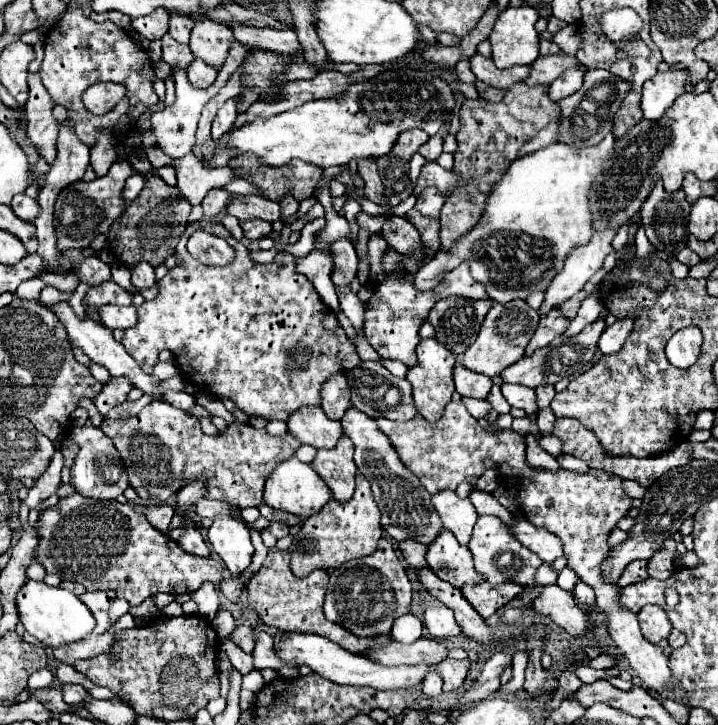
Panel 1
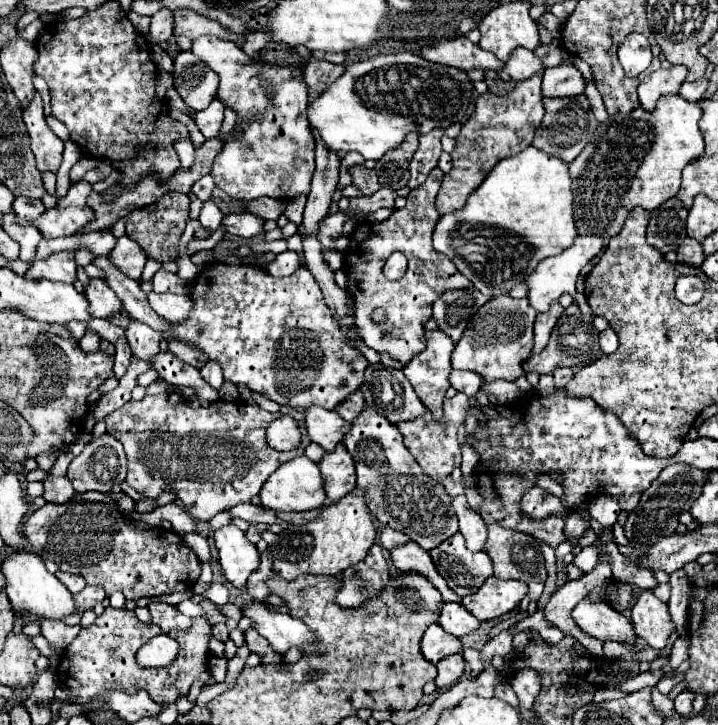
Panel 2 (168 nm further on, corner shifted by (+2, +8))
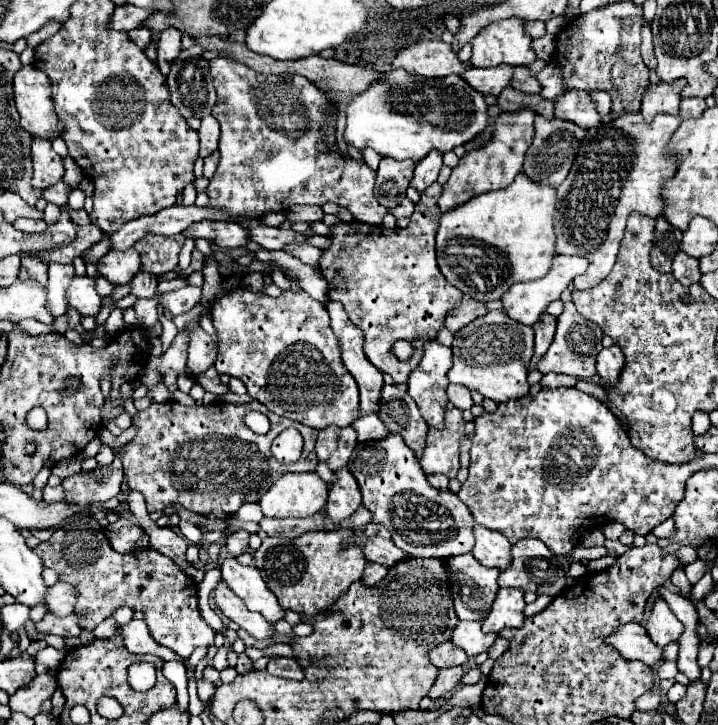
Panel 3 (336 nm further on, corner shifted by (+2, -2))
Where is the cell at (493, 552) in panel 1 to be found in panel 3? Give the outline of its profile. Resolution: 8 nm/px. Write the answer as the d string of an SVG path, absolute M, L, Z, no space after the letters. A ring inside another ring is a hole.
M527 538L513 546L513 562L507 570L501 570L499 586L519 588L523 592L535 592L537 596L541 596L541 594L557 596L567 586L567 572L565 572L563 562L557 556L553 556L541 540Z

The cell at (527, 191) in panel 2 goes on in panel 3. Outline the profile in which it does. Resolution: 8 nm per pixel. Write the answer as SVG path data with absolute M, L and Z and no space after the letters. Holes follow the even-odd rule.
M517 174L511 186L503 190L485 192L477 198L471 198L465 202L465 206L457 206L449 212L445 212L439 218L437 228L437 264L441 274L451 282L455 288L459 288L463 294L475 298L477 302L489 302L499 300L515 282L525 280L537 280L547 274L551 260L555 256L555 188L549 186L537 186L535 182L529 182L525 174Z

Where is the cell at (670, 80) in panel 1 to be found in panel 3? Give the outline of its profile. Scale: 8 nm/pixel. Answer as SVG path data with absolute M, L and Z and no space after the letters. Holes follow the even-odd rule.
M679 78L677 82L665 84L651 84L641 102L641 116L645 120L653 120L657 114L679 114L679 102L681 102L681 88L687 82Z

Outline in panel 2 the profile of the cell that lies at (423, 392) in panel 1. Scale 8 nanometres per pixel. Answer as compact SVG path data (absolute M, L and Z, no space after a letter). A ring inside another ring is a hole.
M427 330L425 338L427 348L413 356L413 360L403 368L403 374L415 388L423 406L435 418L441 418L441 404L449 388L451 352L455 344L441 330Z

